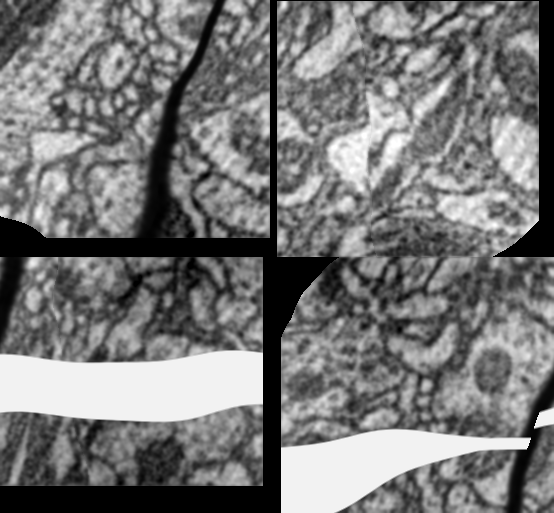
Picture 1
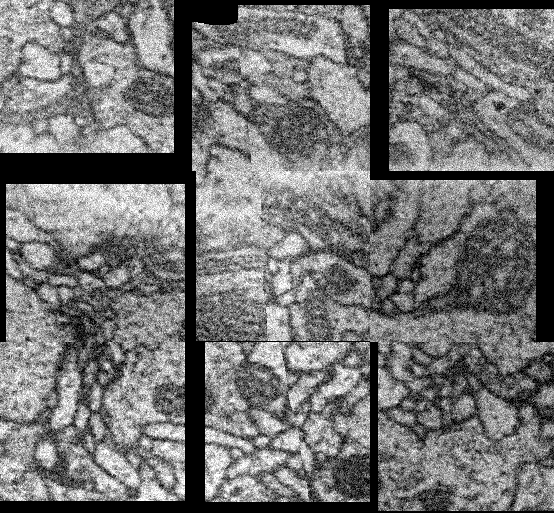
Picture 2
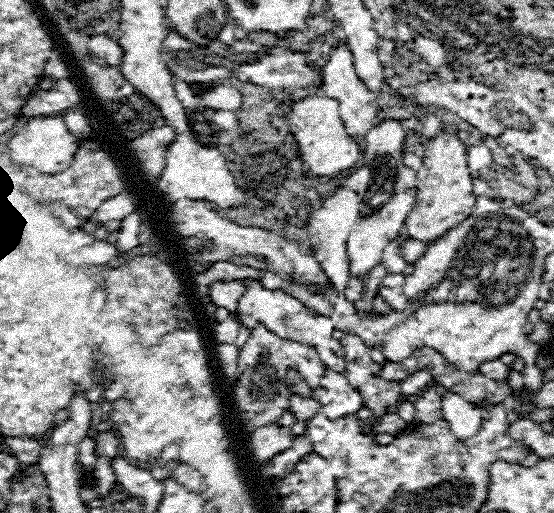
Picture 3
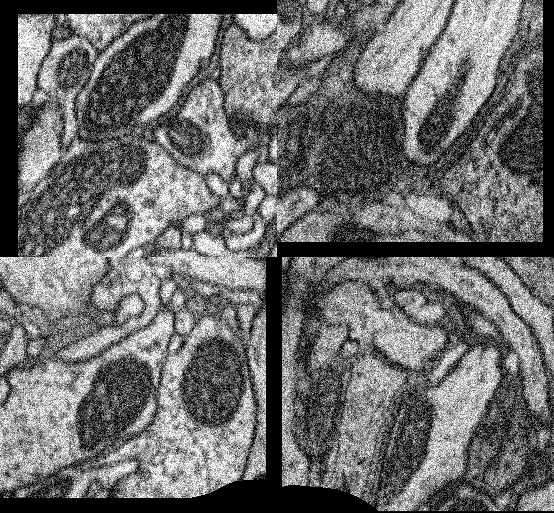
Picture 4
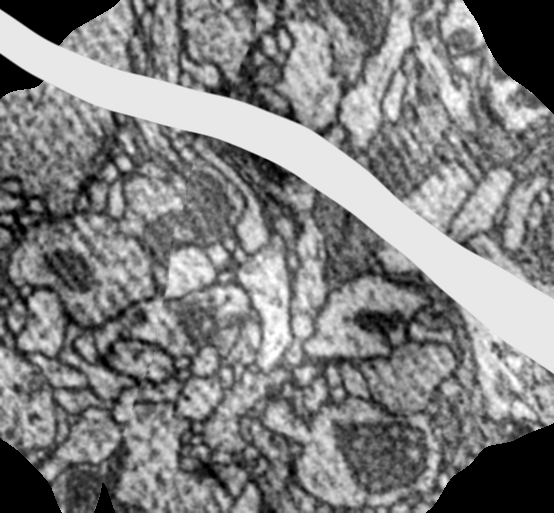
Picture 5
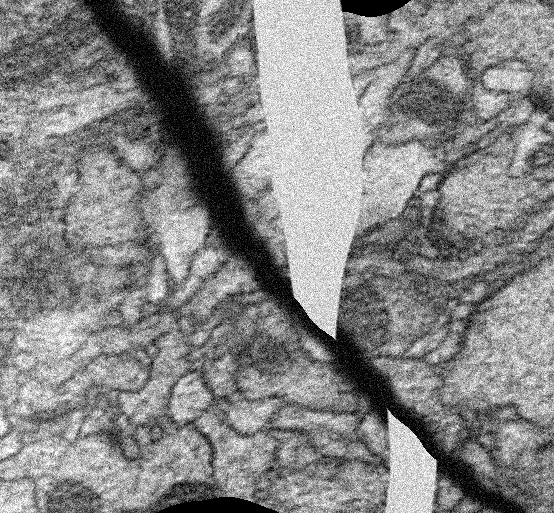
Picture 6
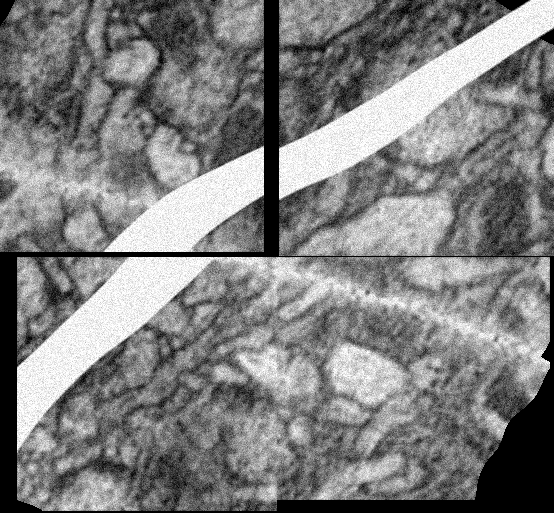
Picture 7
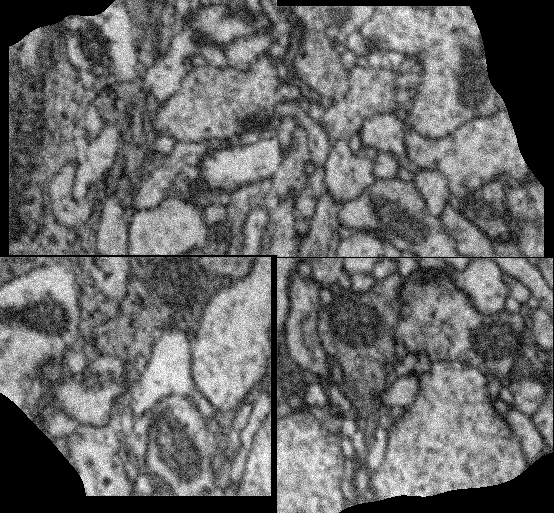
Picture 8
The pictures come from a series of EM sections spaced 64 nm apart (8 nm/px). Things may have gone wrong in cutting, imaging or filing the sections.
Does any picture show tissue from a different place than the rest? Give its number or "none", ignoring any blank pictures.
4

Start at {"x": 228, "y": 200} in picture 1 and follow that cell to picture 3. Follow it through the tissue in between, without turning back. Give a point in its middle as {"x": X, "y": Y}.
{"x": 444, "y": 185}

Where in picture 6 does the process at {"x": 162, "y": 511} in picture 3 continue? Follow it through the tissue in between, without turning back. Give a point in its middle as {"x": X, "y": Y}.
{"x": 450, "y": 491}

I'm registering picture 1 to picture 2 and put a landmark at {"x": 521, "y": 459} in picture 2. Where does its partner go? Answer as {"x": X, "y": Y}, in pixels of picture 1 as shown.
{"x": 0, "y": 146}

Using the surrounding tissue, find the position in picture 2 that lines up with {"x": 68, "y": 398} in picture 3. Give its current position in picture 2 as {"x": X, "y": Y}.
{"x": 59, "y": 386}

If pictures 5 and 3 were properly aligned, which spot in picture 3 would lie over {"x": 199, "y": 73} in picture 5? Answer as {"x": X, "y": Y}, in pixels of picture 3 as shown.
{"x": 102, "y": 216}

